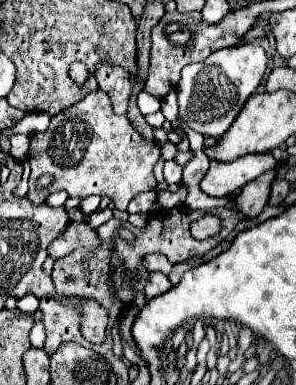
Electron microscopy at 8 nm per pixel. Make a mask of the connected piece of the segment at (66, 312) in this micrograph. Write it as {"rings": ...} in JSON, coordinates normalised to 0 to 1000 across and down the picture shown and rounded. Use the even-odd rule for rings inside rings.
{"rings":[[[142,771],[135,808],[142,808],[142,839],[155,849],[149,912],[162,922],[189,917],[189,906],[230,886],[270,891],[284,901],[304,896],[277,875],[277,860],[270,860],[277,818],[264,808],[203,787],[203,777],[189,771]]]}

